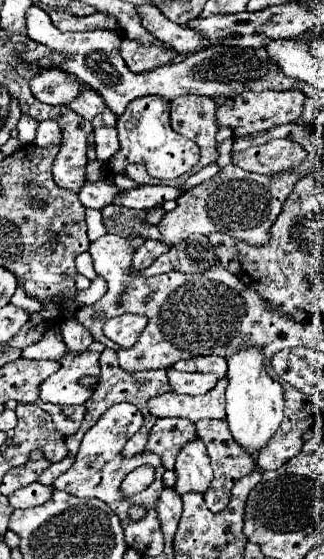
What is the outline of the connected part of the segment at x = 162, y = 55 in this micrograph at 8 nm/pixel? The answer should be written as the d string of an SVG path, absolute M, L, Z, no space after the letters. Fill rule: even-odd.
M123 39L119 45L121 57L125 59L127 67L133 73L145 73L145 71L153 71L161 65L167 65L171 61L175 61L179 57L179 53L175 49L165 49L161 43L139 43L139 41L131 41L131 39Z

